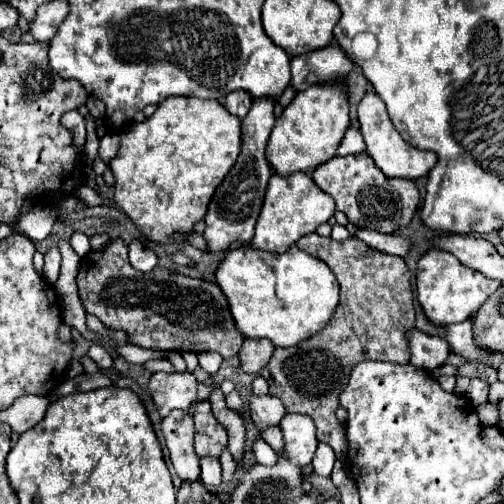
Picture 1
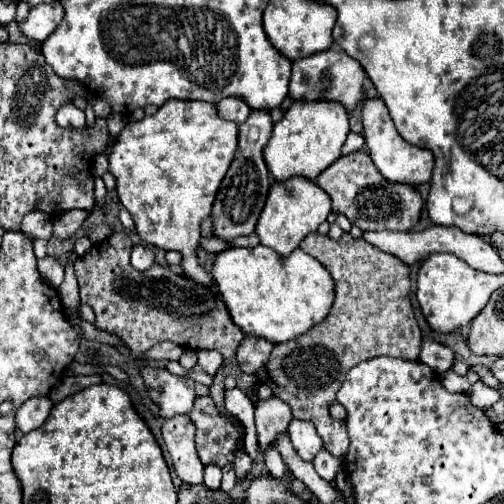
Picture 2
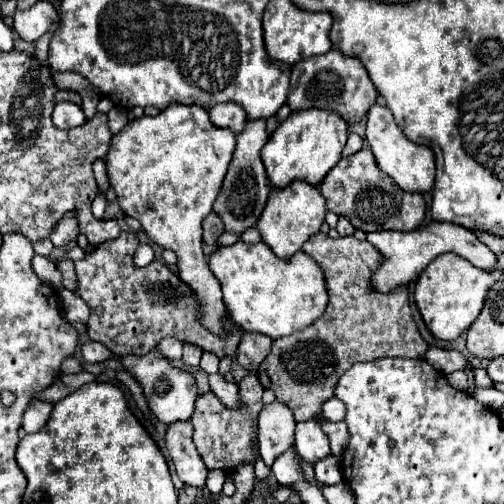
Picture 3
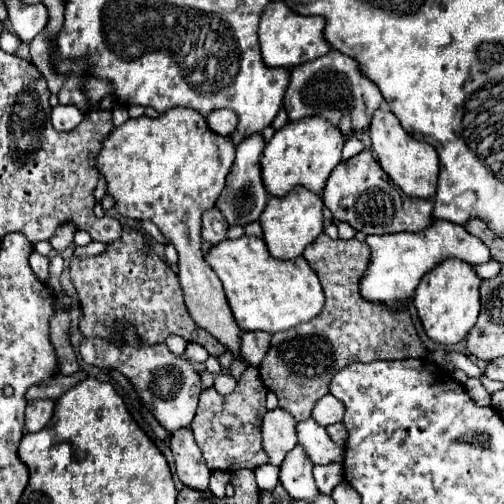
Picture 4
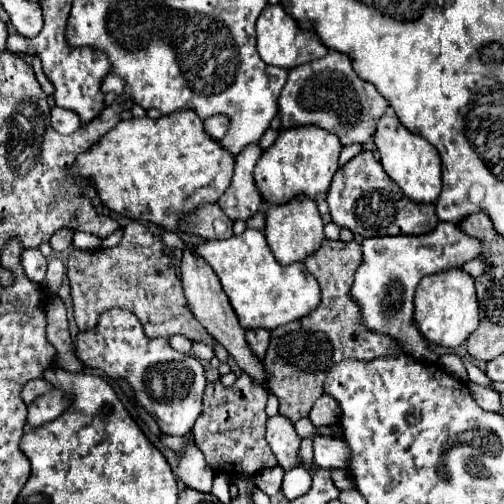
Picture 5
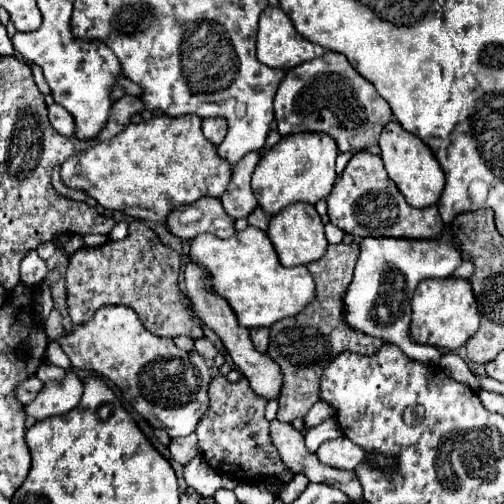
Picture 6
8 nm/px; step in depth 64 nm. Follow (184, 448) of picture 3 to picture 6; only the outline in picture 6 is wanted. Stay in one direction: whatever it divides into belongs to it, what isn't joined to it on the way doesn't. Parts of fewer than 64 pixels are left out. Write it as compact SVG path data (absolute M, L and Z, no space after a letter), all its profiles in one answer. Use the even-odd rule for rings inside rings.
M196 456L190 464L186 464L184 478L186 478L186 484L204 498L214 496L216 490L220 490L220 488L228 488L228 490L236 488L236 480L232 476L216 472L214 468L208 468L208 464L204 464L202 456Z

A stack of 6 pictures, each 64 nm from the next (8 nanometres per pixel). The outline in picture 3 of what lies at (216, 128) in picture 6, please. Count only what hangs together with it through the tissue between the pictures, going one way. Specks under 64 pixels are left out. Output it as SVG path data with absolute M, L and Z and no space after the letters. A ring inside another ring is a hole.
M224 102L224 104L216 104L210 112L208 112L210 120L214 126L218 128L230 128L236 136L238 132L246 126L246 116L244 110L238 104L232 102Z

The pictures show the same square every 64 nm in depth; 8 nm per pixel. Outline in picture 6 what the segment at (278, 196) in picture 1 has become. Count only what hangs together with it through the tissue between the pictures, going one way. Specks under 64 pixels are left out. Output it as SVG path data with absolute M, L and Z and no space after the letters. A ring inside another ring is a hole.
M302 202L290 204L288 208L278 212L276 216L272 216L268 236L276 248L280 264L286 268L300 266L300 264L306 266L314 260L320 260L328 248L328 240L324 236L324 224L322 224L322 220L312 204L302 204Z

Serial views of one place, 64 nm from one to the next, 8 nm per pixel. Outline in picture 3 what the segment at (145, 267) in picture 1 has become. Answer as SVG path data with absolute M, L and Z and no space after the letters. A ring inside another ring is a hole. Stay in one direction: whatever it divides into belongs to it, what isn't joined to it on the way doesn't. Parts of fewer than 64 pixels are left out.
M140 244L134 260L136 260L136 266L148 266L154 260L154 252L152 252L150 244Z

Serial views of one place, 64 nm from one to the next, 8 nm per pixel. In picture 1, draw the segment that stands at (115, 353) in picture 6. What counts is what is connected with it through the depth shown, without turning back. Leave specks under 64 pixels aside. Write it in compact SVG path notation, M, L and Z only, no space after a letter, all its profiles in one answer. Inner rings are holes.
M154 372L150 376L148 390L162 418L166 418L176 408L188 410L196 402L196 378L190 372L182 374Z

